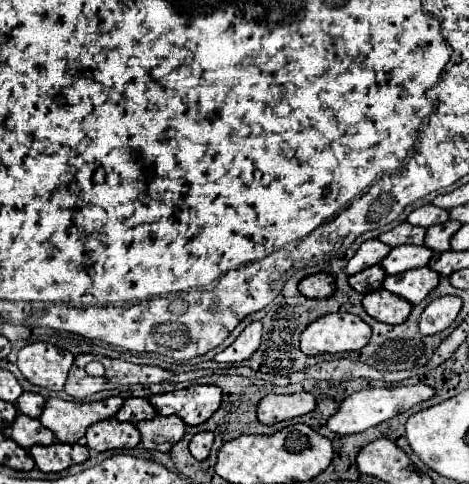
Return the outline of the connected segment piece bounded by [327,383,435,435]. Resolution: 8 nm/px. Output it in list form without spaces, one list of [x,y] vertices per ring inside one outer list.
[[[409,385],[409,387],[369,387],[363,391],[357,391],[355,395],[349,395],[347,399],[343,399],[343,403],[339,405],[337,413],[333,413],[327,419],[327,427],[337,433],[337,435],[351,435],[351,433],[361,433],[373,425],[379,425],[391,417],[395,417],[397,413],[403,413],[407,409],[411,409],[413,405],[433,397],[433,389],[429,385]]]

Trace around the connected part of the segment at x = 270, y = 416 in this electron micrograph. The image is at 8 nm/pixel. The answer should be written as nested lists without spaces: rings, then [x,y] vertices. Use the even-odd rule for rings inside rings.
[[[301,391],[295,395],[267,395],[259,401],[257,407],[257,417],[265,425],[273,425],[277,421],[285,421],[303,413],[309,413],[315,409],[315,399],[313,395]]]

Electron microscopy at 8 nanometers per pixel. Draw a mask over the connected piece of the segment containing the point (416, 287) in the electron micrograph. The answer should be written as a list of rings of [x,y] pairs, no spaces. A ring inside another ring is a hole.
[[[421,267],[399,275],[389,275],[383,281],[383,287],[395,295],[401,295],[409,303],[417,305],[437,287],[437,283],[439,283],[439,275],[429,267]]]

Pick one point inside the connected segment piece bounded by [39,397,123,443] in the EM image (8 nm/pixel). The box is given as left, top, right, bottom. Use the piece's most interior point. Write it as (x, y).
(68, 420)

